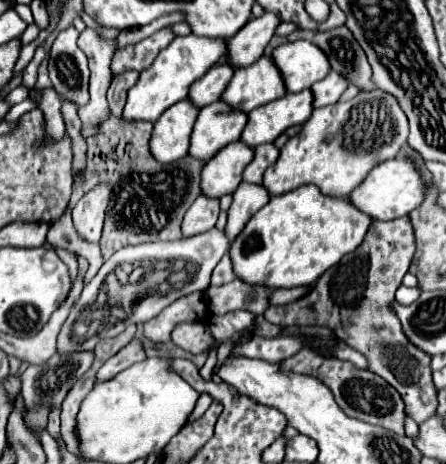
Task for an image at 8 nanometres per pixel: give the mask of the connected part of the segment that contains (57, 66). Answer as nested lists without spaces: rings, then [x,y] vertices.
[[[68,27],[56,35],[50,49],[48,75],[62,101],[82,107],[88,103],[90,71],[84,53],[76,47],[78,35],[80,33],[74,27]]]

